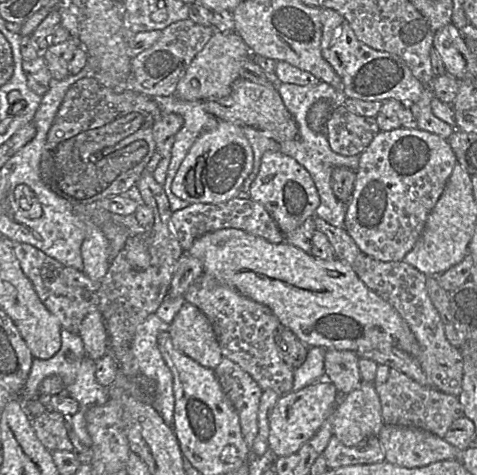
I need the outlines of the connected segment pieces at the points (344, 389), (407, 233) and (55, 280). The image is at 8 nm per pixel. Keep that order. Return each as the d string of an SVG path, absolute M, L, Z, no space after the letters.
M328 349L325 355L324 368L325 377L328 381L332 382L340 395L347 395L355 390L361 384L361 375L359 371L359 357L354 351L351 350L335 350Z
M419 128L379 131L359 155L344 228L361 252L380 261L401 261L414 247L457 164L448 141Z
M13 243L13 251L24 274L31 281L40 301L58 319L62 329L78 334L85 316L92 309L97 309L98 298L96 292L69 286L63 276L64 265L32 245Z

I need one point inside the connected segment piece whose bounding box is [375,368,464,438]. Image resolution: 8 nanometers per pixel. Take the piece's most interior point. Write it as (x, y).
(404, 402)

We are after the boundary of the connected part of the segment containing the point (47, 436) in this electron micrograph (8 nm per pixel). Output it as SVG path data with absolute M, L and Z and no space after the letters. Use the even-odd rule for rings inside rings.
M49 410L37 416L31 416L32 428L43 446L50 452L57 450L73 451L69 439L70 420L58 411Z

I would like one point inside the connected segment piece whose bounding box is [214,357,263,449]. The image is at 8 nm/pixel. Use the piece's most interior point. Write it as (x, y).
(244, 393)

